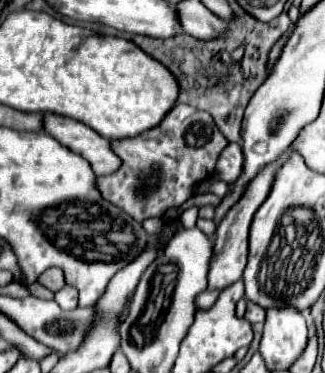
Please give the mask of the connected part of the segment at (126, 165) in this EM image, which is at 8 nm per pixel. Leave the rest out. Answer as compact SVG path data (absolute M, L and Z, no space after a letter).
M177 103L173 105L173 111L169 111L169 115L165 115L165 119L157 127L143 131L135 139L113 139L111 141L113 153L121 159L121 167L113 175L97 177L97 189L109 203L123 209L127 215L131 215L137 221L145 221L149 217L161 217L167 209L179 207L181 203L185 203L191 197L193 185L213 177L215 161L219 153L227 147L227 143L229 141L221 135L221 131L217 129L209 113L199 111L191 105Z

